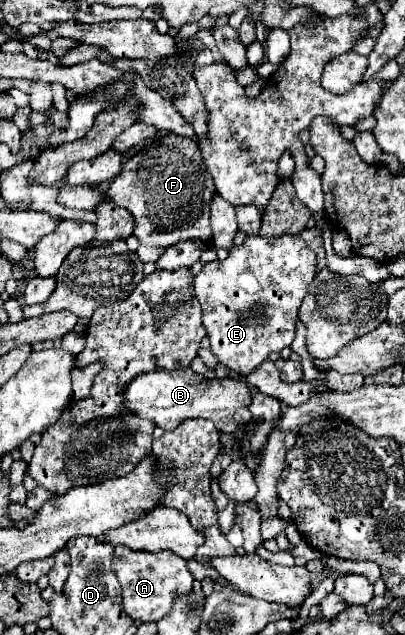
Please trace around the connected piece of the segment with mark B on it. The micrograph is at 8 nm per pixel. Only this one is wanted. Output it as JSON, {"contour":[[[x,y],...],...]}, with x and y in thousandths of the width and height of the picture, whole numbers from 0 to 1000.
{"contour":[[[440,581],[440,584],[375,584],[351,587],[336,594],[306,625],[321,647],[346,654],[351,660],[380,663],[405,679],[430,679],[449,663],[469,657],[519,660],[543,682],[583,682],[617,663],[612,638],[622,631],[617,613],[598,597],[509,597],[484,591],[474,581]]]}

